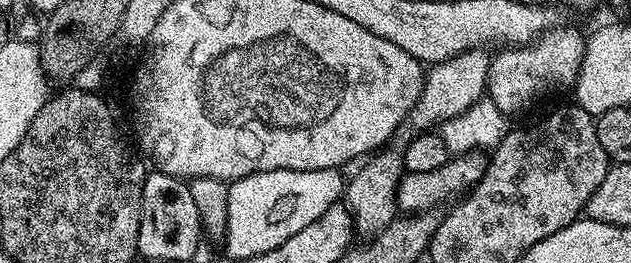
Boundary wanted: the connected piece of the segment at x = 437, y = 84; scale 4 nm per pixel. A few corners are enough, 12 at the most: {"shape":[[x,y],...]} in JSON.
{"shape":[[467,50],[426,71],[410,112],[427,132],[484,97],[492,55]]}

